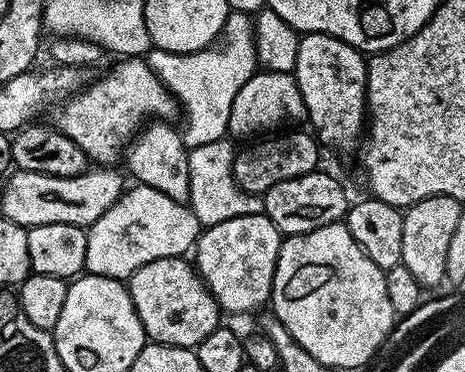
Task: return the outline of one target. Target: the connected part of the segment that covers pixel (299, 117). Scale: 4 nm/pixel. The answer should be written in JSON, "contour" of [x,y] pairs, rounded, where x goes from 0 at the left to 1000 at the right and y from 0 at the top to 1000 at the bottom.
{"contour":[[[551,191],[535,223],[527,223],[518,245],[510,245],[510,266],[501,266],[501,298],[492,298],[488,358],[495,366],[548,374],[559,363],[591,363],[628,341],[649,339],[643,333],[658,325],[656,266],[647,266],[647,234],[639,234],[632,204],[626,196]]]}

